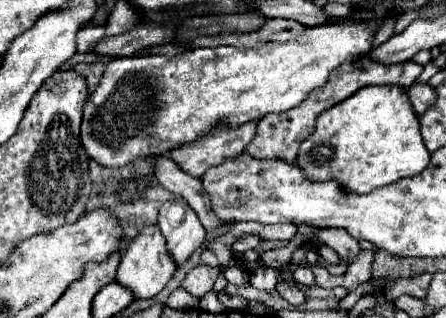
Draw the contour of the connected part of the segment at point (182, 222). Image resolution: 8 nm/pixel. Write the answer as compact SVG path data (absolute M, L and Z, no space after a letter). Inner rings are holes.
M166 201L158 215L158 227L166 239L168 255L178 267L182 267L196 249L206 245L204 227L186 201Z

